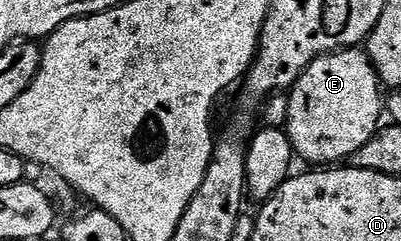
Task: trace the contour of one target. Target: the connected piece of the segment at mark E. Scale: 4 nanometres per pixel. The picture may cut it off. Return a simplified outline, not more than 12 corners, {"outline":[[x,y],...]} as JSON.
{"outline":[[369,55],[312,60],[288,89],[309,166],[348,161],[382,127]]}

